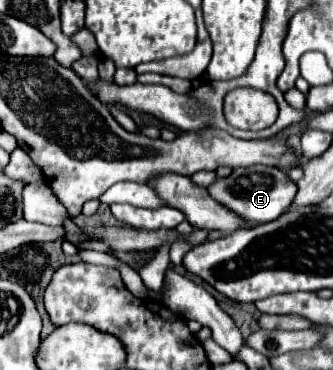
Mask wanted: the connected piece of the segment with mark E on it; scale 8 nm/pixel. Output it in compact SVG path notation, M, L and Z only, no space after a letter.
M253 165L253 167L235 169L229 177L217 179L209 187L209 195L215 201L223 203L225 207L229 207L237 215L241 215L251 225L269 223L269 221L277 219L281 213L287 211L287 207L295 199L295 193L297 193L297 185L287 177L287 173L277 167L267 167L267 165Z

